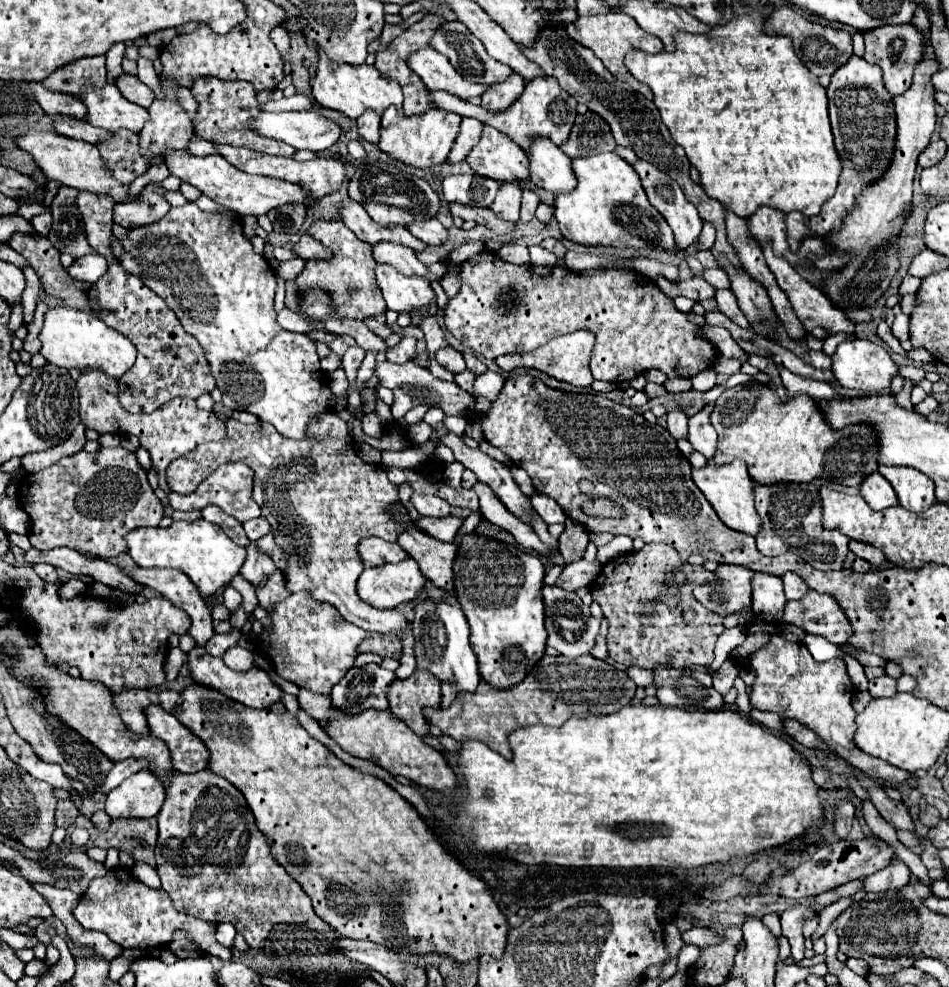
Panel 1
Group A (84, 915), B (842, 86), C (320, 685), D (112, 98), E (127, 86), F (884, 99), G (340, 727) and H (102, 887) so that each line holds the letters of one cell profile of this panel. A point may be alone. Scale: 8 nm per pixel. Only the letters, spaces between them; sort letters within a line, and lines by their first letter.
A H
B F
C
D
E
G

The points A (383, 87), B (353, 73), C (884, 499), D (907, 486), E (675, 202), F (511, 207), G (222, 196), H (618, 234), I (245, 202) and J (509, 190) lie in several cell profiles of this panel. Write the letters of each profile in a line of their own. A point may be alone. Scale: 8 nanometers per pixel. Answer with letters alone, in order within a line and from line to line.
A B
C
D
E
F J
G I
H

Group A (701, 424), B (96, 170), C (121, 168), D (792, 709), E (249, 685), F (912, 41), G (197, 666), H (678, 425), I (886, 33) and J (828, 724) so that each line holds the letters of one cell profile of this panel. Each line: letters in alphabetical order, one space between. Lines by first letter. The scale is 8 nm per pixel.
A
B
C
D J
E G
F I
H

